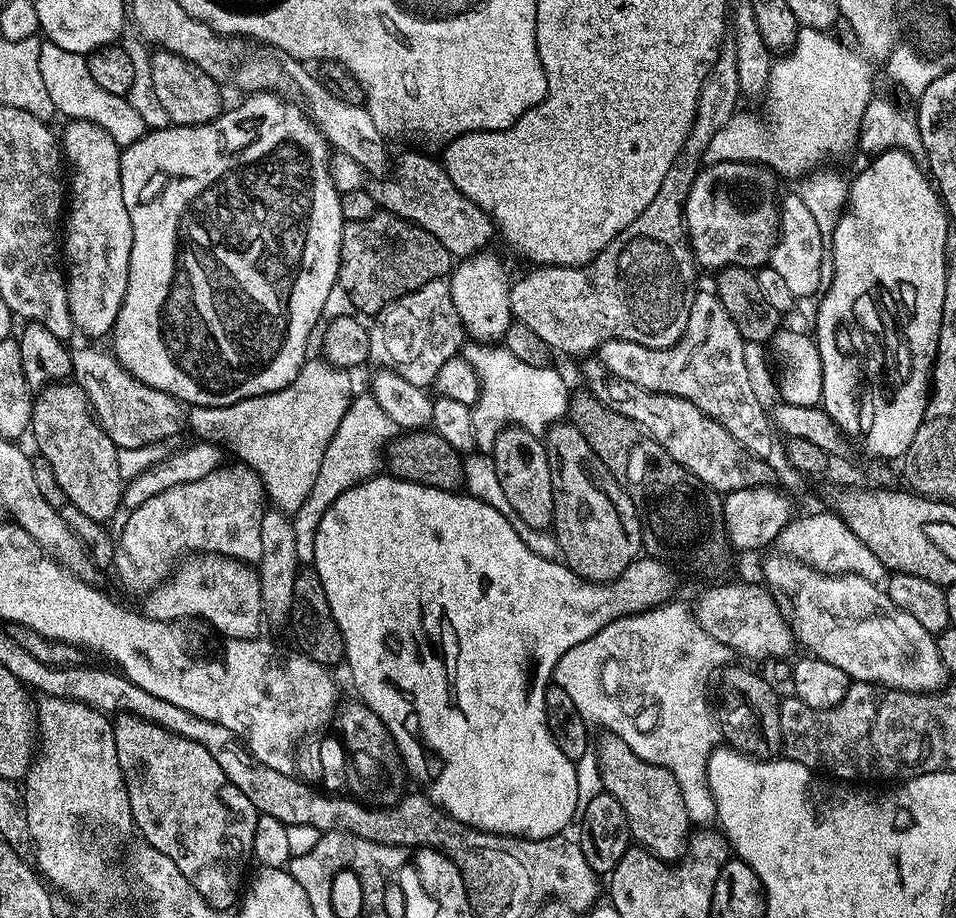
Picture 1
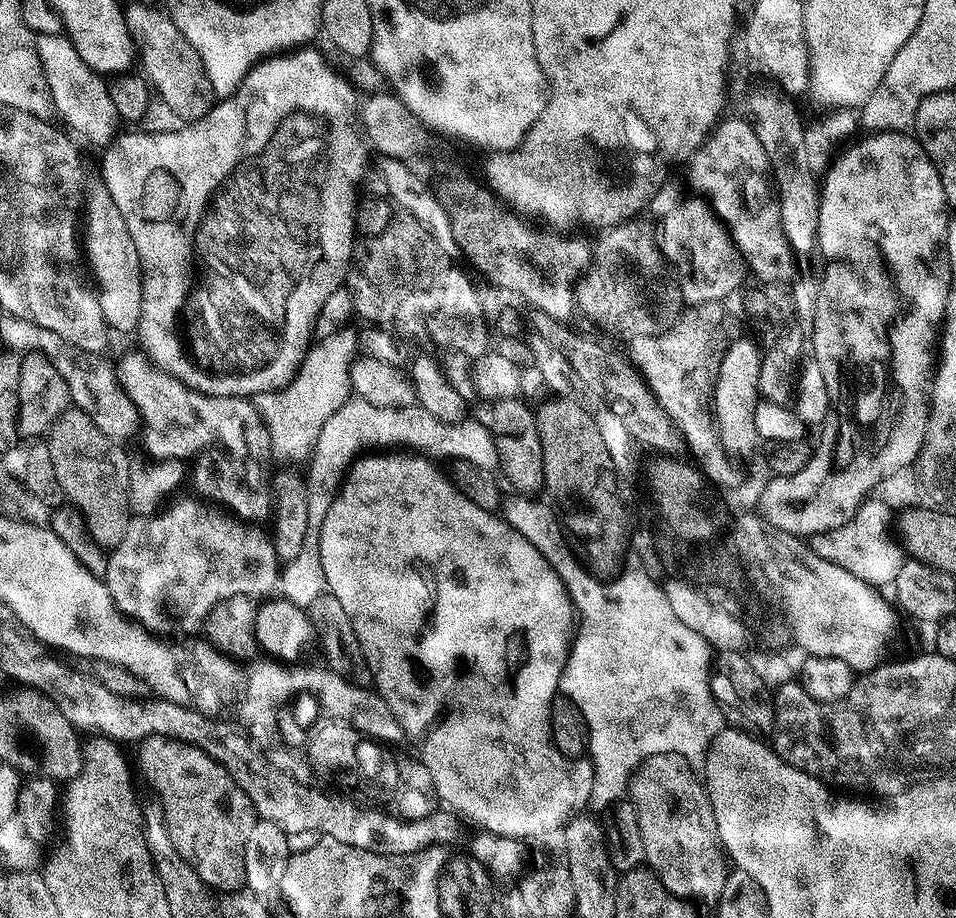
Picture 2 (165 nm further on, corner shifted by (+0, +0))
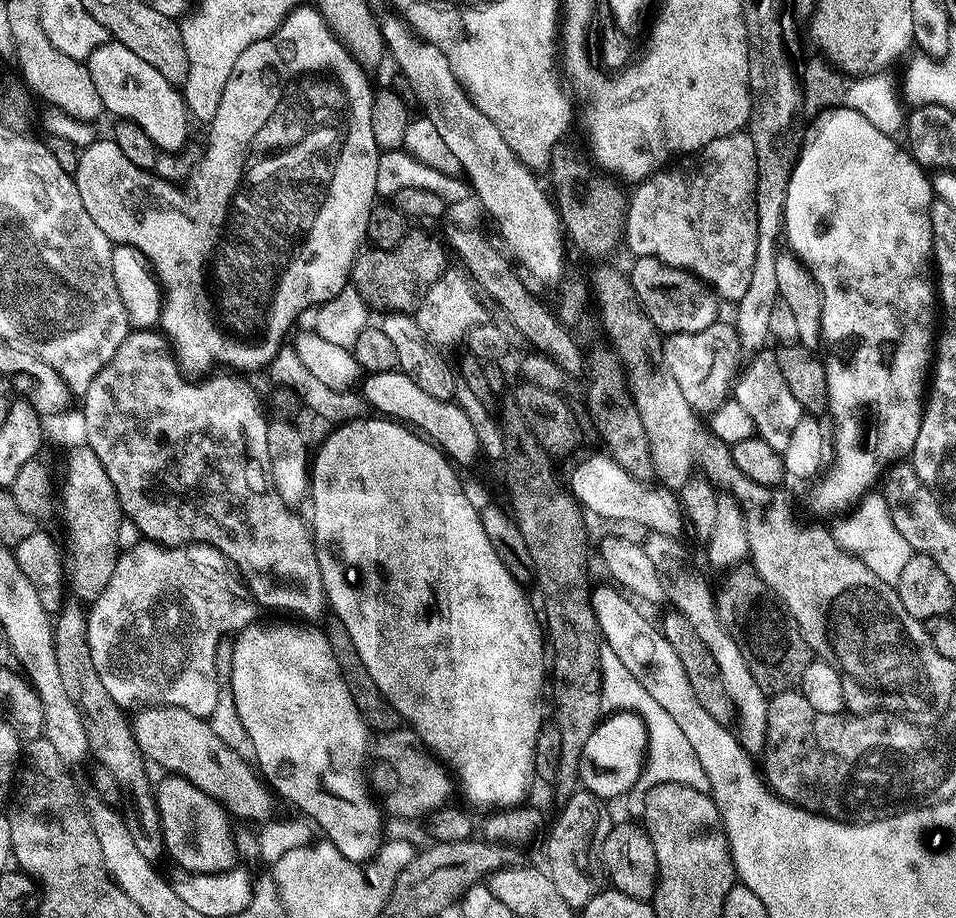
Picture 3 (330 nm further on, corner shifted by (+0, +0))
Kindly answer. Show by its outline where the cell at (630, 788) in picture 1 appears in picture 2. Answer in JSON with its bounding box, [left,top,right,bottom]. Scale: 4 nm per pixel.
[627,754,730,902]

